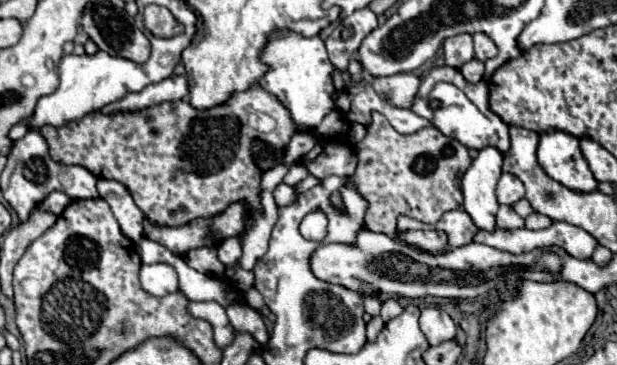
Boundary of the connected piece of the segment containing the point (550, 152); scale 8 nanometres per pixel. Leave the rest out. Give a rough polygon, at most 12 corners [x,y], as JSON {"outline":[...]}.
{"outline":[[544,132],[538,162],[556,182],[596,192],[598,182],[566,132]]}

